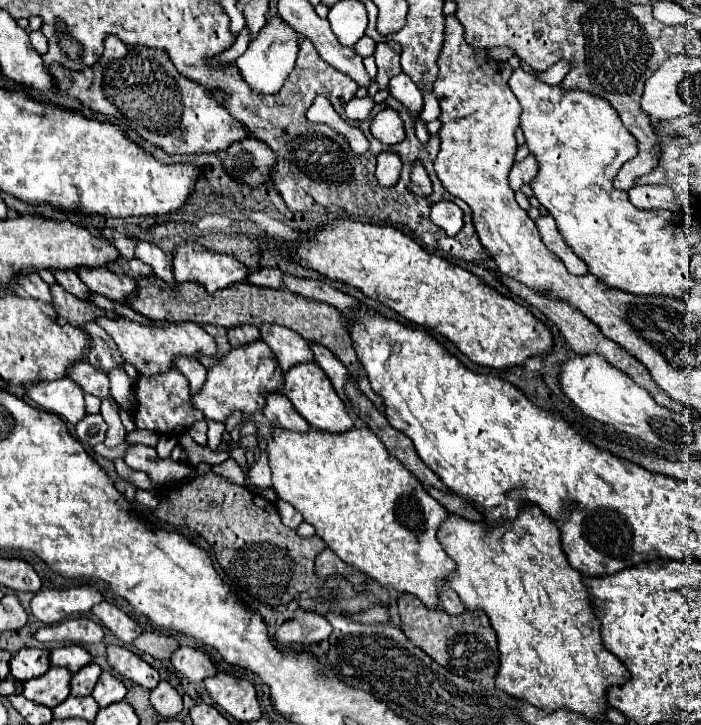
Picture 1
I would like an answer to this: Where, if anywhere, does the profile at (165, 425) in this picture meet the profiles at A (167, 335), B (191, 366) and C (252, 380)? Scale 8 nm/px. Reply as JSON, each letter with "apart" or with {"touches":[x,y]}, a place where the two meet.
{"A":{"touches":[157,373]},"B":{"touches":[185,376]},"C":{"touches":[196,407]}}

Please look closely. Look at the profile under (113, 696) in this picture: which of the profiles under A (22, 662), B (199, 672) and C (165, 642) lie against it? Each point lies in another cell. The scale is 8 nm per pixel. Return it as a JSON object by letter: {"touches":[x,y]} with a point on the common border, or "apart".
{"A":"apart","B":"apart","C":"apart"}

